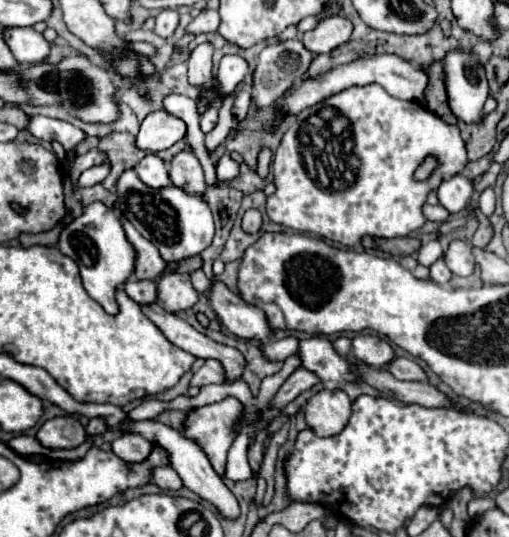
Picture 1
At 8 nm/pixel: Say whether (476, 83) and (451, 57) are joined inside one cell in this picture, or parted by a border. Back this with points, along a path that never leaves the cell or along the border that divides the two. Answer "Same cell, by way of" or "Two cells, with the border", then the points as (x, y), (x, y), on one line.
Same cell, by way of (467, 61)

